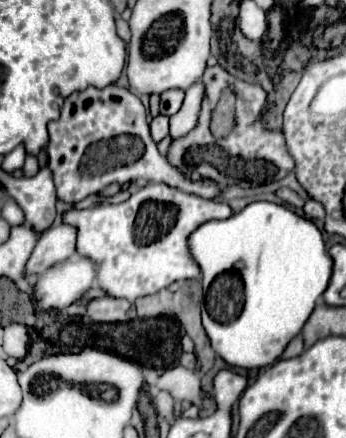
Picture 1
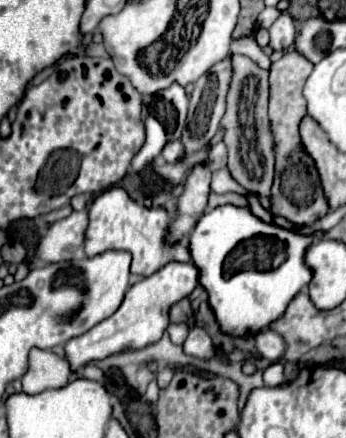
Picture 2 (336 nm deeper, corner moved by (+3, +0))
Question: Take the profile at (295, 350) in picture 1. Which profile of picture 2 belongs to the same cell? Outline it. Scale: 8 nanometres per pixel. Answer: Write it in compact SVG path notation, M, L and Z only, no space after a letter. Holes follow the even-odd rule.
M272 330L256 332L254 346L260 352L260 356L264 356L268 360L282 360L284 340L282 340L282 336L276 336L276 332L272 332Z

